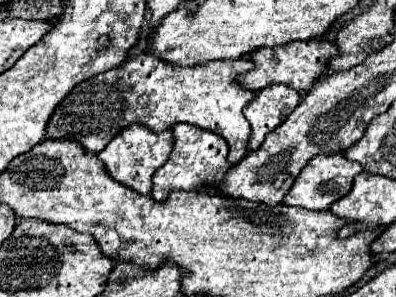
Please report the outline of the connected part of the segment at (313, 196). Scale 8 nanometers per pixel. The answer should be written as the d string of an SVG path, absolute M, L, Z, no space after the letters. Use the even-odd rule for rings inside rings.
M318 154L296 176L292 188L284 196L284 202L290 206L300 206L300 208L308 208L308 210L328 210L332 206L332 202L336 202L338 198L348 194L354 176L360 172L362 172L362 166L358 162L346 160L344 154L330 154L330 156Z

